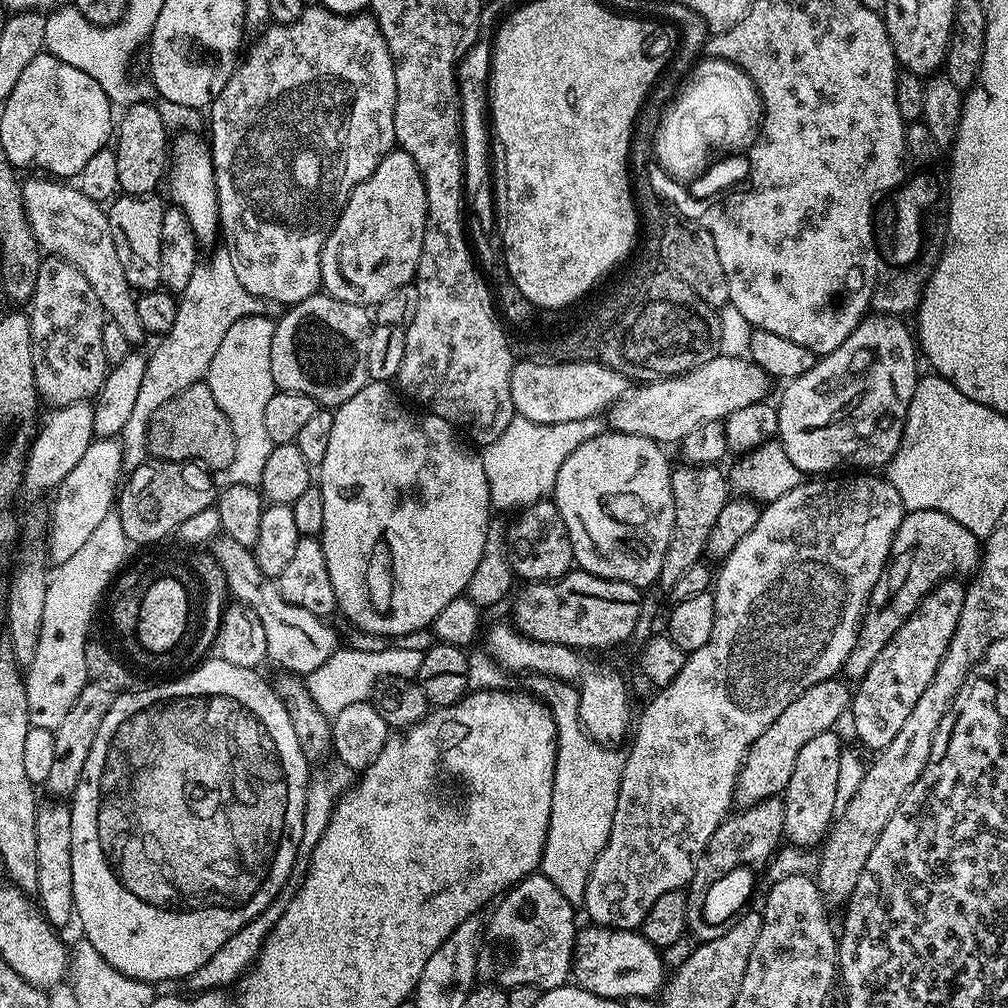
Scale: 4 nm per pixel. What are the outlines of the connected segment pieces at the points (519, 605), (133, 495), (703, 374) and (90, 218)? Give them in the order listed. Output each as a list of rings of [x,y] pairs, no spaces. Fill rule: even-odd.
[[[583,570],[568,572],[560,580],[545,580],[543,582],[528,582],[523,585],[520,593],[515,593],[512,604],[511,623],[531,640],[547,644],[564,644],[568,648],[585,650],[584,648],[612,648],[623,640],[628,640],[636,632],[640,624],[641,589],[633,584],[607,580]]]
[[[148,458],[144,464],[137,469],[129,471],[122,487],[118,492],[118,511],[122,520],[122,527],[125,530],[125,536],[133,545],[136,544],[156,544],[159,540],[164,540],[168,535],[175,533],[186,518],[192,517],[192,508],[200,508],[200,500],[204,500],[209,508],[208,496],[217,496],[218,489],[210,475],[209,469],[196,462],[181,462],[177,468],[174,468],[174,460],[158,460]],[[150,474],[158,474],[158,482],[150,482]]]
[[[717,354],[710,362],[702,362],[702,366],[683,376],[652,378],[649,381],[641,388],[633,387],[608,409],[606,424],[611,431],[638,434],[661,446],[675,445],[684,440],[690,430],[702,426],[702,422],[725,421],[730,414],[734,414],[734,410],[769,399],[769,375],[755,361],[743,356]]]
[[[56,178],[23,181],[22,198],[34,238],[45,253],[55,254],[66,263],[72,263],[86,276],[91,289],[98,294],[109,321],[118,324],[132,346],[139,345],[140,336],[145,335],[142,322],[138,318],[137,297],[126,282],[126,270],[114,250],[114,238],[110,234],[108,213],[97,201],[86,198],[79,187],[61,182]]]

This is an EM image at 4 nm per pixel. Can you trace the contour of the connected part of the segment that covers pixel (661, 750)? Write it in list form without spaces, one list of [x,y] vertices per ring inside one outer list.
[[[848,474],[845,480],[840,478],[808,478],[790,494],[782,494],[782,498],[769,500],[763,505],[758,522],[754,530],[746,534],[730,550],[730,554],[719,565],[714,576],[714,630],[710,633],[710,642],[702,646],[702,650],[694,650],[687,653],[682,670],[678,670],[678,678],[670,682],[666,687],[659,689],[656,697],[644,708],[644,713],[639,713],[634,724],[634,735],[631,737],[632,749],[624,756],[624,770],[620,779],[618,790],[618,806],[614,810],[614,822],[610,830],[610,838],[602,850],[602,854],[594,862],[594,866],[588,875],[586,882],[586,894],[582,905],[583,911],[588,911],[588,916],[593,925],[602,928],[627,928],[636,930],[641,927],[650,914],[650,906],[662,898],[670,890],[687,889],[692,880],[694,870],[698,866],[698,858],[706,850],[710,838],[714,838],[714,830],[723,820],[728,819],[734,808],[736,794],[736,780],[740,776],[740,768],[748,757],[750,746],[810,686],[814,686],[823,680],[833,679],[843,669],[846,658],[850,658],[850,650],[854,650],[854,642],[858,638],[860,623],[864,613],[868,610],[868,599],[872,593],[872,587],[878,582],[878,578],[888,567],[888,561],[893,555],[892,543],[896,537],[898,526],[902,526],[906,515],[906,509],[899,497],[898,491],[889,480],[880,474]]]

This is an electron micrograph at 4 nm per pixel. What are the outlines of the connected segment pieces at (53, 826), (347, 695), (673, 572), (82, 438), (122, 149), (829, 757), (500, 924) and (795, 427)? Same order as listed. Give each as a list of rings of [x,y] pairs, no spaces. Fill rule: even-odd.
[[[67,803],[40,804],[38,810],[38,890],[34,893],[38,907],[44,914],[44,919],[57,930],[63,930],[68,923],[73,923],[76,907],[74,906],[74,870],[70,866],[70,818],[72,809]]]
[[[387,645],[377,652],[366,652],[354,649],[351,646],[342,646],[336,649],[318,668],[309,672],[305,684],[310,690],[310,696],[318,704],[318,708],[327,714],[329,718],[343,709],[350,706],[353,702],[368,700],[370,691],[382,679],[415,679],[418,670],[422,666],[422,658],[425,651],[420,648],[410,648],[408,646]]]
[[[683,466],[672,473],[672,493],[674,494],[674,530],[670,534],[670,546],[666,550],[666,558],[662,558],[662,570],[658,581],[661,589],[667,590],[690,570],[690,566],[701,563],[708,547],[710,530],[718,522],[718,514],[722,514],[722,506],[730,499],[730,480],[716,466]]]
[[[89,401],[57,407],[50,413],[52,414],[45,420],[32,446],[29,445],[25,457],[22,486],[34,496],[55,491],[66,475],[74,470],[96,436],[93,430],[93,408]]]
[[[145,102],[143,104],[130,104],[127,105],[123,109],[124,117],[119,117],[118,120],[118,131],[115,133],[114,136],[114,151],[116,153],[116,161],[118,162],[118,182],[120,183],[119,191],[121,193],[130,195],[130,196],[146,196],[157,191],[156,187],[161,187],[162,181],[165,179],[166,176],[166,169],[169,167],[170,164],[170,136],[168,140],[168,128],[164,125],[164,116],[162,113],[159,112],[158,109],[155,108],[155,103],[152,102]]]
[[[839,731],[814,734],[806,746],[798,754],[798,762],[794,762],[794,774],[790,774],[790,782],[784,787],[784,834],[789,845],[797,848],[815,849],[827,837],[837,815],[836,799],[838,798],[838,758],[842,751]]]
[[[543,874],[527,876],[525,880],[503,893],[502,899],[492,910],[492,917],[487,917],[486,920],[480,952],[476,955],[476,974],[481,981],[495,984],[505,990],[523,984],[532,984],[536,988],[547,990],[569,983],[572,974],[572,951],[576,945],[578,931],[577,909],[566,898],[562,898],[562,890],[558,890],[558,886],[550,882],[550,878]]]
[[[865,315],[864,319],[860,321],[860,325],[850,334],[850,338],[846,338],[846,342],[842,342],[842,346],[838,346],[838,350],[819,357],[812,369],[800,377],[794,377],[783,385],[784,393],[781,394],[780,404],[778,403],[778,407],[776,408],[778,442],[786,450],[790,462],[794,462],[794,466],[798,466],[801,474],[836,474],[839,473],[836,472],[839,468],[848,468],[844,470],[880,470],[894,458],[895,452],[903,440],[907,411],[910,410],[910,400],[914,396],[918,379],[918,373],[916,373],[918,344],[914,339],[913,329],[909,325],[907,328],[904,324],[907,323],[898,316]]]

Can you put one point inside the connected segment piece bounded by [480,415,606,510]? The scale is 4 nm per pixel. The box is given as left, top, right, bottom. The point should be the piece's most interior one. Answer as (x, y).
(522, 464)

